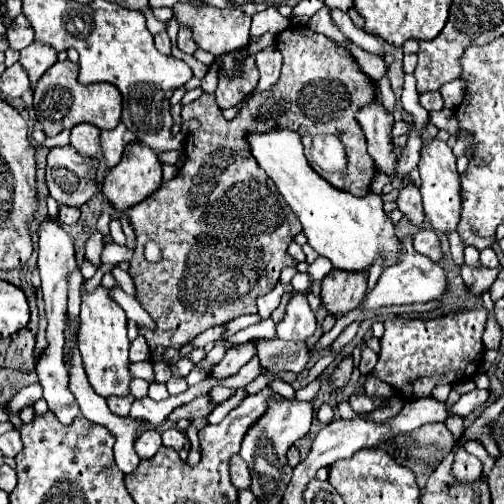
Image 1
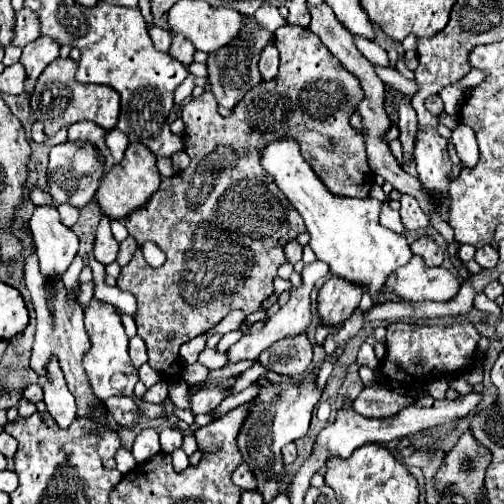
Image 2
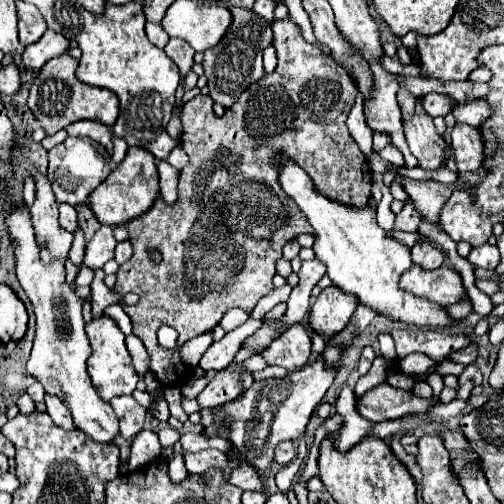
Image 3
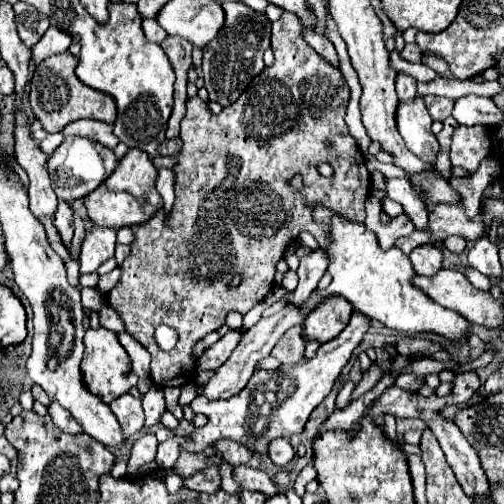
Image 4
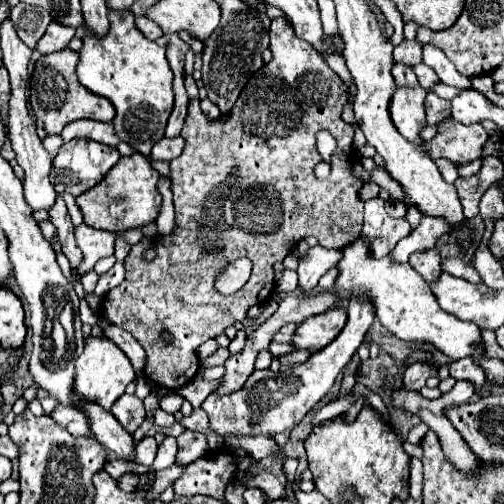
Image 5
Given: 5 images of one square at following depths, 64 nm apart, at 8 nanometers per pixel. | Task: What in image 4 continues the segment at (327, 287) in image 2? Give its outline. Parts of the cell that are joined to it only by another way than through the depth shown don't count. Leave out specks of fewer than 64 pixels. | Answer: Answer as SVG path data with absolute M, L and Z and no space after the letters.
M342 296L328 298L306 316L304 342L316 340L318 344L324 344L336 338L338 332L346 328L350 316L352 316L352 304L348 304L348 300L344 300Z

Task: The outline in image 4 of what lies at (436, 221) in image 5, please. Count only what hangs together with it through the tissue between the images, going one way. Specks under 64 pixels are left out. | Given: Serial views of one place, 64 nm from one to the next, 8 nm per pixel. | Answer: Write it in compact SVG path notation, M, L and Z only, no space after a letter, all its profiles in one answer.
M440 204L428 212L428 228L426 230L414 230L414 234L406 238L396 240L396 248L400 248L404 254L410 254L414 248L424 244L438 244L446 236L460 236L466 240L480 240L484 234L482 224L482 212L478 212L474 218L468 218L464 214L462 204Z

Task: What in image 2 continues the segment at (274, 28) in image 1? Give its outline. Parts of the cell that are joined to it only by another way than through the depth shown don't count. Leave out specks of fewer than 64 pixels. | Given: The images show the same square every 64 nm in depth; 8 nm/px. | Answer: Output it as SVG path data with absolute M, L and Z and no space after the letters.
M270 4L270 6L260 6L260 8L254 12L254 16L256 16L256 22L258 22L258 24L264 24L264 28L270 30L270 32L274 32L276 28L280 28L280 26L286 24L286 20L280 16L278 8L272 6L272 4Z

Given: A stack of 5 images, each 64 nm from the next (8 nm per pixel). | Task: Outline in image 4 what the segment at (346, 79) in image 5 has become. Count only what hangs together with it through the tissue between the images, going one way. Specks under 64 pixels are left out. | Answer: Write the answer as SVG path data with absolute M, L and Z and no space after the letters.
M304 32L304 40L306 40L312 48L316 48L316 52L318 52L322 58L326 58L332 66L340 68L340 58L338 58L338 54L336 54L336 50L334 50L334 46L332 46L330 40L320 38L320 36L312 34L312 32Z

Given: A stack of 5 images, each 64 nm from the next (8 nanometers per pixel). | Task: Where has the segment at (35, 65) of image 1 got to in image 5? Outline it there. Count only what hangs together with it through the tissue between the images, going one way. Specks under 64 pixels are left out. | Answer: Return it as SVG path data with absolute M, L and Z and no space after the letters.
M50 22L46 34L40 38L36 50L40 50L40 54L50 54L50 52L58 52L62 48L68 46L70 38L76 34L74 28L68 28L64 24L58 22Z

